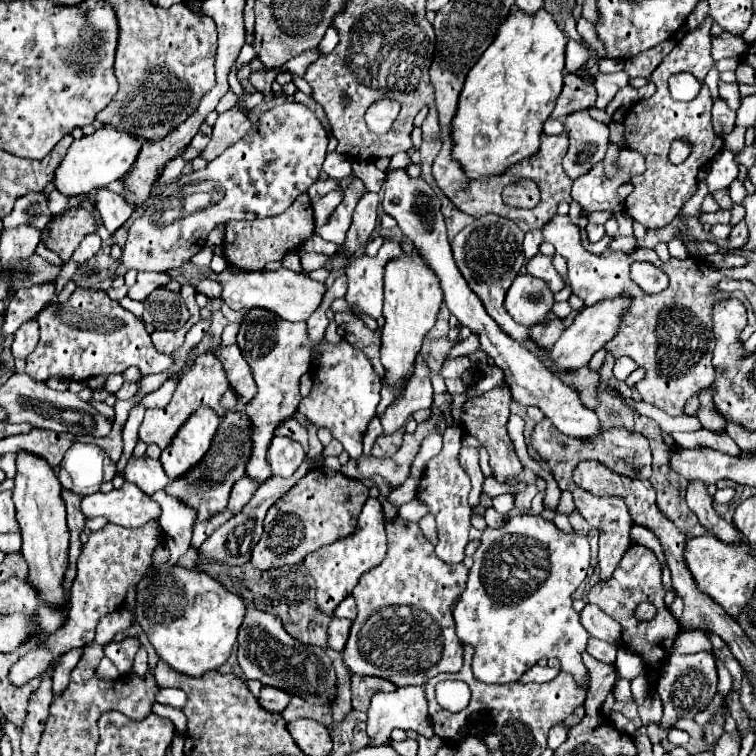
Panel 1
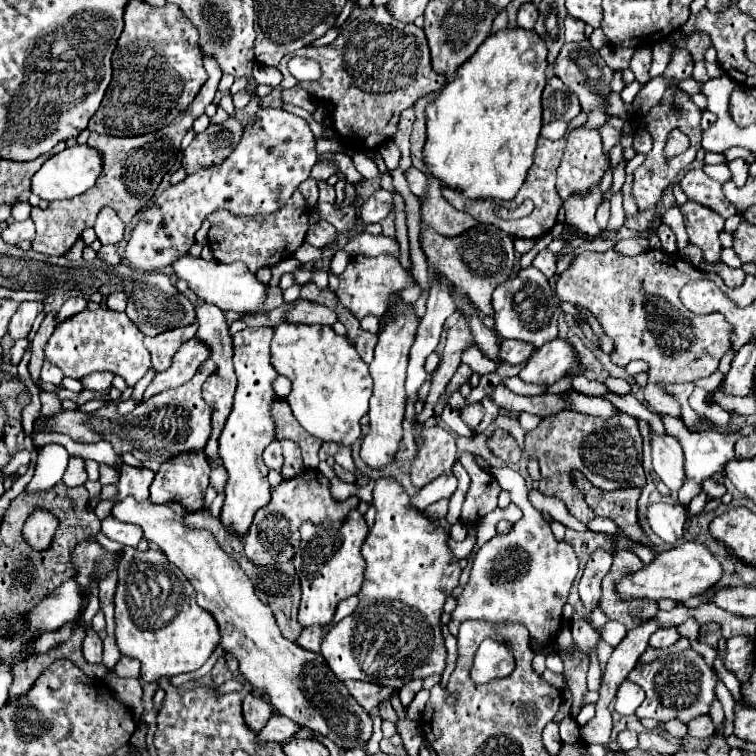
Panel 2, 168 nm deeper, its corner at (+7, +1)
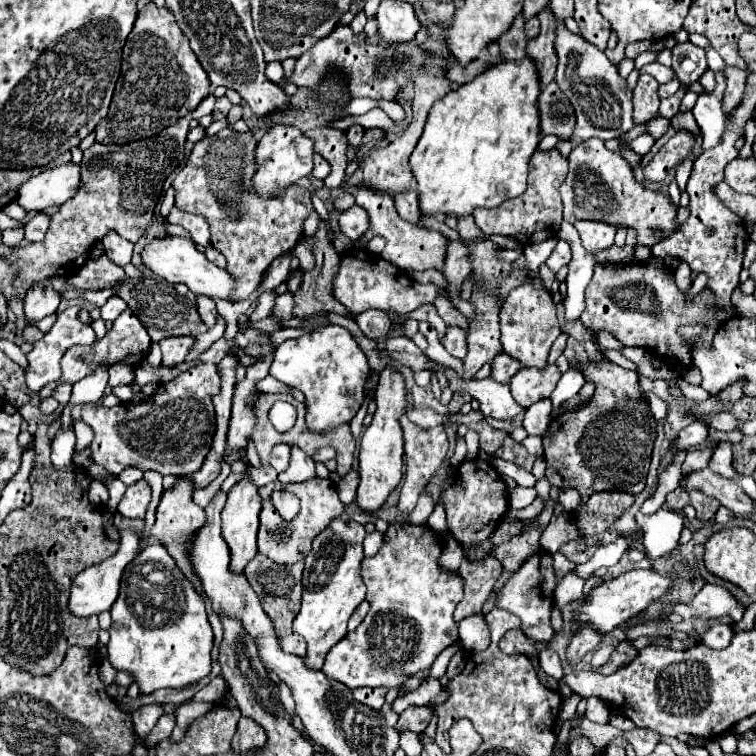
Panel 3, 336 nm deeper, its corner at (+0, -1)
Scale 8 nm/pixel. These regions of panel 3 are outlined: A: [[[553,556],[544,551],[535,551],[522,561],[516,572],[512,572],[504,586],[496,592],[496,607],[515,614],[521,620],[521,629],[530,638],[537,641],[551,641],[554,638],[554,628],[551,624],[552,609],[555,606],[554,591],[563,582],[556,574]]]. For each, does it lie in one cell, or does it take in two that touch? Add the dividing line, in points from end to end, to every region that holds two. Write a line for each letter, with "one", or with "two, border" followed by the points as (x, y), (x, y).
A: one

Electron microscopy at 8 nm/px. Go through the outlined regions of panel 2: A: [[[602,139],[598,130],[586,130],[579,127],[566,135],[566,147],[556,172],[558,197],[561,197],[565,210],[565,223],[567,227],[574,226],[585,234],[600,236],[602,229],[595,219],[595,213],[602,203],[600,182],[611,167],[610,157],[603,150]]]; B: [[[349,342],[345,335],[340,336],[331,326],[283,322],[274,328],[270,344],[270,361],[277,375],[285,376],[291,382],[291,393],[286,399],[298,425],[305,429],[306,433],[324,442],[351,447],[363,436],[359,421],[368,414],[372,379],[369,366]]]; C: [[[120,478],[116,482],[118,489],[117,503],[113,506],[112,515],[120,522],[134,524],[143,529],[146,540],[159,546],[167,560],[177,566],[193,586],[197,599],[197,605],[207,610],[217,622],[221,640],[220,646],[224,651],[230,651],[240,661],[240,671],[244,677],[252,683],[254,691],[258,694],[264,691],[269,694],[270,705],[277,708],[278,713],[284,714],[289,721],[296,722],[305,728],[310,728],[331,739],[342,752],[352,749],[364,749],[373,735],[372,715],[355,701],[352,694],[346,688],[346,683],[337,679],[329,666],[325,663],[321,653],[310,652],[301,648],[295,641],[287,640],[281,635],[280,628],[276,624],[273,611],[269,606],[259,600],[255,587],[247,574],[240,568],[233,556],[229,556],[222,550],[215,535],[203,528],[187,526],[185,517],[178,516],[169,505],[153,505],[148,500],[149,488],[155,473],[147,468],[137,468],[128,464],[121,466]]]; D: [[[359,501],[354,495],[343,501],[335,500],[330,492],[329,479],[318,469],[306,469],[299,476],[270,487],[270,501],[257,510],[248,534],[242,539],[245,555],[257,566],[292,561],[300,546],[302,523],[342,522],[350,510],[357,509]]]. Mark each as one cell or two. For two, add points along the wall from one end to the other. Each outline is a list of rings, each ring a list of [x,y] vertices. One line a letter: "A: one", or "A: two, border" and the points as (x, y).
A: two, border (598, 185), (583, 196), (569, 196), (562, 201)
B: one
C: two, border (147, 500), (137, 501), (131, 496), (126, 496), (121, 501), (117, 501)
D: one

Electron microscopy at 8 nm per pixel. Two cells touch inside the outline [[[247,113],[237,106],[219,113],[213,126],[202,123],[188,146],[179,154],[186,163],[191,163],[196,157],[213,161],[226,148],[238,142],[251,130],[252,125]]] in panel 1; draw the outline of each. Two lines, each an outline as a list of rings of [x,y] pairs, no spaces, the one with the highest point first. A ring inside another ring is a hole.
[[[237,106],[219,113],[216,122],[213,124],[211,141],[208,142],[208,146],[200,154],[200,157],[208,162],[213,161],[226,148],[242,139],[252,128],[248,118],[248,114]]]
[[[202,123],[200,125],[199,131],[194,135],[194,138],[190,141],[188,146],[185,146],[184,150],[179,154],[186,163],[191,163],[200,157],[200,154],[208,146],[208,142],[211,141],[213,133],[213,126],[208,125],[208,123]]]

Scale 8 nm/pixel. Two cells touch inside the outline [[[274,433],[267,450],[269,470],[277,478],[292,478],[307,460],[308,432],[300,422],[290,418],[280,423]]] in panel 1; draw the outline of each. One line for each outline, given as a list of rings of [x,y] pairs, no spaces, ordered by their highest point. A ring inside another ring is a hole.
[[[294,418],[287,419],[286,422],[280,423],[274,430],[275,436],[288,436],[295,441],[299,441],[303,444],[304,449],[308,450],[308,432],[306,427],[301,426],[300,422]]]
[[[274,436],[267,450],[267,463],[272,476],[292,478],[307,460],[303,444],[288,436]]]

